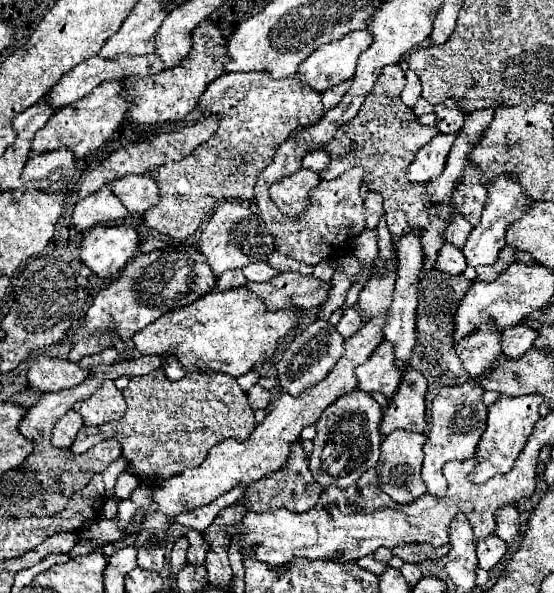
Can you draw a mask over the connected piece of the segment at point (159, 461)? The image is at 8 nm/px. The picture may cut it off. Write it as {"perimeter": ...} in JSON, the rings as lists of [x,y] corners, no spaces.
{"perimeter":[[[159,368],[147,376],[131,378],[129,386],[123,390],[123,400],[127,404],[125,416],[119,422],[103,426],[83,426],[71,452],[83,454],[83,450],[89,450],[101,440],[115,438],[121,442],[123,456],[133,474],[149,486],[199,466],[207,458],[207,452],[221,440],[247,440],[253,432],[251,428],[255,428],[247,394],[239,388],[235,378],[225,374],[187,374],[179,382],[169,382]]]}

